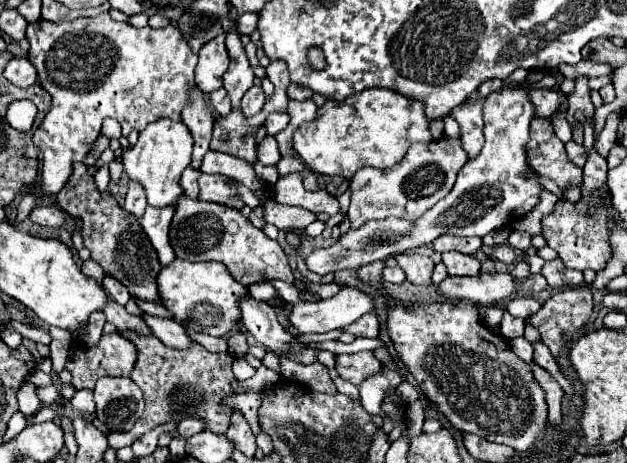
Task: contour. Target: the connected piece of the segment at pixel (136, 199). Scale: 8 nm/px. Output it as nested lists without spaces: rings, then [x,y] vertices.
[[[129,182],[129,190],[123,200],[123,210],[133,214],[137,220],[141,220],[145,214],[145,208],[147,208],[147,200],[145,200],[143,188],[137,182]]]

